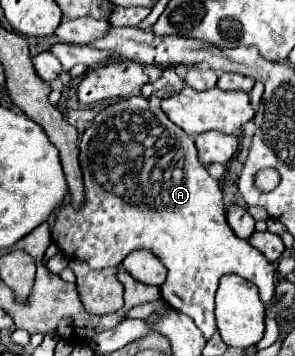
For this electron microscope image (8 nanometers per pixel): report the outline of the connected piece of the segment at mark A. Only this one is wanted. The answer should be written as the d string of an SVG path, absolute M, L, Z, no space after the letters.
M130 96L126 100L120 100L108 108L104 108L92 122L92 126L82 134L80 138L80 168L82 168L82 176L84 176L84 190L86 190L86 198L84 198L84 204L80 208L74 208L72 202L70 204L62 204L58 210L56 210L56 222L54 222L54 228L52 228L52 240L54 244L68 256L68 258L82 258L84 262L88 262L94 270L102 270L102 268L114 268L118 266L130 252L134 250L150 250L154 252L162 264L168 268L168 278L166 282L162 284L162 298L178 312L190 316L194 320L194 324L200 328L200 332L204 334L204 338L210 338L214 332L216 332L216 320L214 320L214 296L216 296L216 290L218 290L218 284L220 284L220 278L226 276L226 274L236 274L248 282L252 282L256 288L258 288L258 296L264 304L268 304L274 296L274 266L258 252L254 250L254 246L250 246L248 240L242 240L238 238L232 228L228 226L226 222L226 206L222 202L222 192L220 192L220 186L218 182L208 174L208 170L200 164L198 156L196 156L196 146L194 146L194 138L188 136L182 128L178 128L176 124L170 126L170 120L168 116L160 110L160 108L152 108L148 104L148 100L144 96Z

